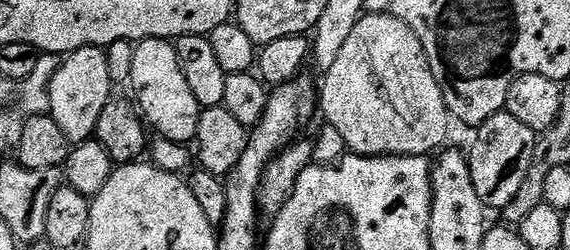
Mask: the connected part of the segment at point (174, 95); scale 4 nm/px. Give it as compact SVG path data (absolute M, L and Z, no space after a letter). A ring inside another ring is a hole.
M138 40L133 53L129 87L135 90L136 100L134 99L134 102L145 120L146 126L158 138L184 145L190 144L194 140L201 108L197 97L193 97L193 89L189 89L189 81L185 81L185 73L181 69L181 61L177 61L177 49L172 40Z

